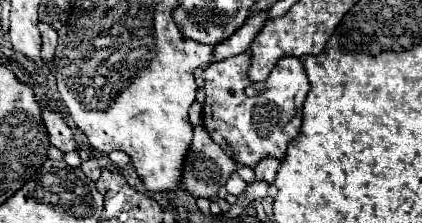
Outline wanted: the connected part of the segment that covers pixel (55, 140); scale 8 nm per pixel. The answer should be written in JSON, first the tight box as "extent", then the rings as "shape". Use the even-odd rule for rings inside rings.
{"extent":[43,109,75,151],"shape":[[[45,109],[43,111],[43,123],[49,131],[49,139],[51,143],[61,149],[61,151],[73,151],[75,149],[75,139],[73,139],[73,131],[71,127],[65,123],[63,115],[59,115],[53,109]]]}

